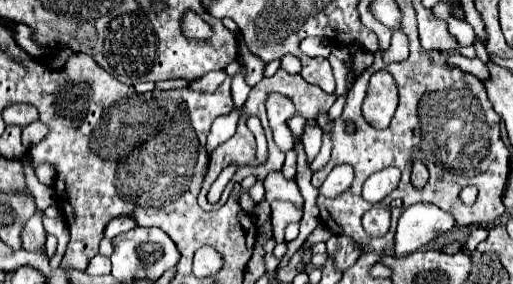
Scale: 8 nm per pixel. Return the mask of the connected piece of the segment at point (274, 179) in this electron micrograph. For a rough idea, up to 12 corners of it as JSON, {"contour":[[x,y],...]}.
{"contour":[[280,171],[264,180],[264,198],[295,202],[303,209],[304,199],[296,183]]}

